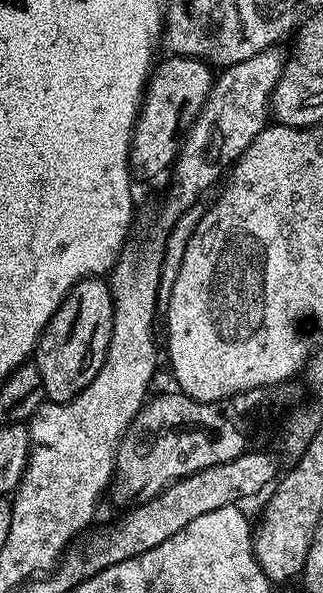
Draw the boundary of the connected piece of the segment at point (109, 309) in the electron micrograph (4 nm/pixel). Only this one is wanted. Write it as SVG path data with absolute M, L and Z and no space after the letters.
M100 276L84 278L62 300L36 343L34 361L49 402L69 402L98 376L110 348L114 328L112 288Z

